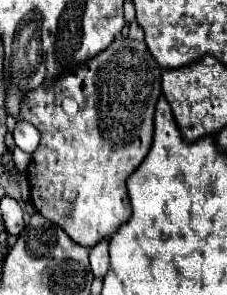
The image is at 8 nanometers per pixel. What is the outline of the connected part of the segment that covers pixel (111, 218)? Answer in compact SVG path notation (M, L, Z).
M123 36L115 38L101 54L97 54L97 58L91 58L89 62L85 62L85 66L77 66L77 70L73 70L73 74L65 74L65 78L61 78L61 82L53 82L53 86L49 86L49 80L45 80L43 88L39 86L37 90L29 90L29 98L25 100L25 110L21 110L21 120L35 124L37 130L41 132L41 144L31 154L31 162L29 162L31 202L37 212L41 212L53 224L59 224L67 232L67 236L71 240L75 240L77 244L81 244L85 248L93 248L93 244L97 244L103 238L109 238L123 222L127 222L131 218L133 210L131 210L131 202L127 196L125 180L129 178L131 172L135 172L135 168L143 162L143 158L147 156L147 152L151 148L153 114L155 114L155 104L157 104L159 96L161 96L161 66L157 66L155 58L151 56L151 52L143 40L131 40L131 38L123 38Z

